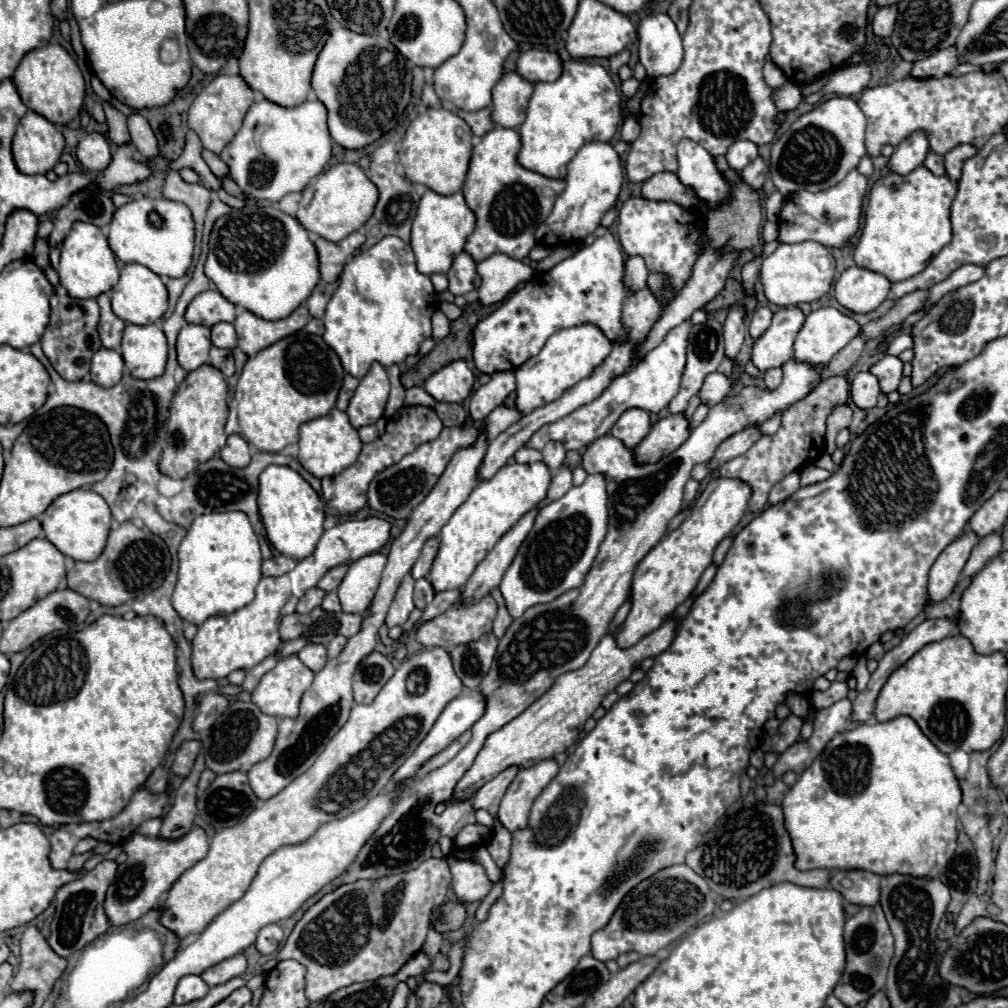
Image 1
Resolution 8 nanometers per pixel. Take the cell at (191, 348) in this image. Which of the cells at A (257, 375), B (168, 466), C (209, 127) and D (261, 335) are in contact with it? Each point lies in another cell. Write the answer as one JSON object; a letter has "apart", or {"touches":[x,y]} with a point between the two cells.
{"A":"apart","B":{"touches":[198,366]},"C":"apart","D":"apart"}

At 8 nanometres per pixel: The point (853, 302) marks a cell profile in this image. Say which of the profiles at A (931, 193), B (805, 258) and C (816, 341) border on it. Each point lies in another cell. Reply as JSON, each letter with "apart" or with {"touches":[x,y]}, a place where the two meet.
{"A":{"touches":[875,272]},"B":{"touches":[832,284]},"C":{"touches":[845,310]}}

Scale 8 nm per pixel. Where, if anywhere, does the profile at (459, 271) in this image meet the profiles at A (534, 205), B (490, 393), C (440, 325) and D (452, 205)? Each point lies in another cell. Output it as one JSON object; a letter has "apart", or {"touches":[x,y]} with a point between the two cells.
{"A":{"touches":[470,255]},"B":"apart","C":"apart","D":{"touches":[453,260]}}

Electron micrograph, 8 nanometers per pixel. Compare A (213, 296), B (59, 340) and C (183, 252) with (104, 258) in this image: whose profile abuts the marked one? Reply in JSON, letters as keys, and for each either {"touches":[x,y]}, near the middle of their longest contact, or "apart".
{"A":"apart","B":{"touches":[75,297]},"C":{"touches":[111,249]}}

